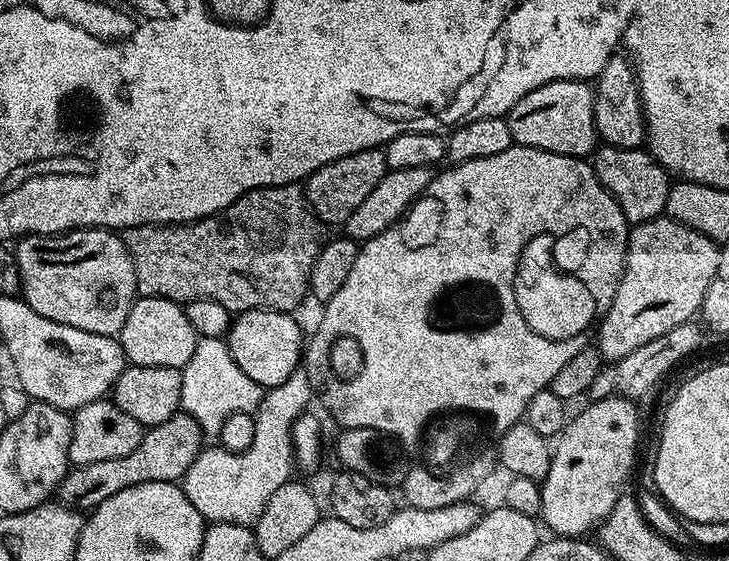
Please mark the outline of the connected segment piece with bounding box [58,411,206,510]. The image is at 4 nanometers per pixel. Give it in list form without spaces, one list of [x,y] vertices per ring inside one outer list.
[[[179,411],[166,422],[147,429],[142,442],[138,442],[138,447],[126,454],[126,458],[109,458],[107,462],[90,462],[81,468],[73,467],[65,474],[58,489],[59,503],[67,508],[91,510],[106,502],[106,498],[114,498],[118,490],[126,490],[142,482],[183,481],[186,470],[190,470],[194,458],[198,458],[205,440],[198,422]]]

